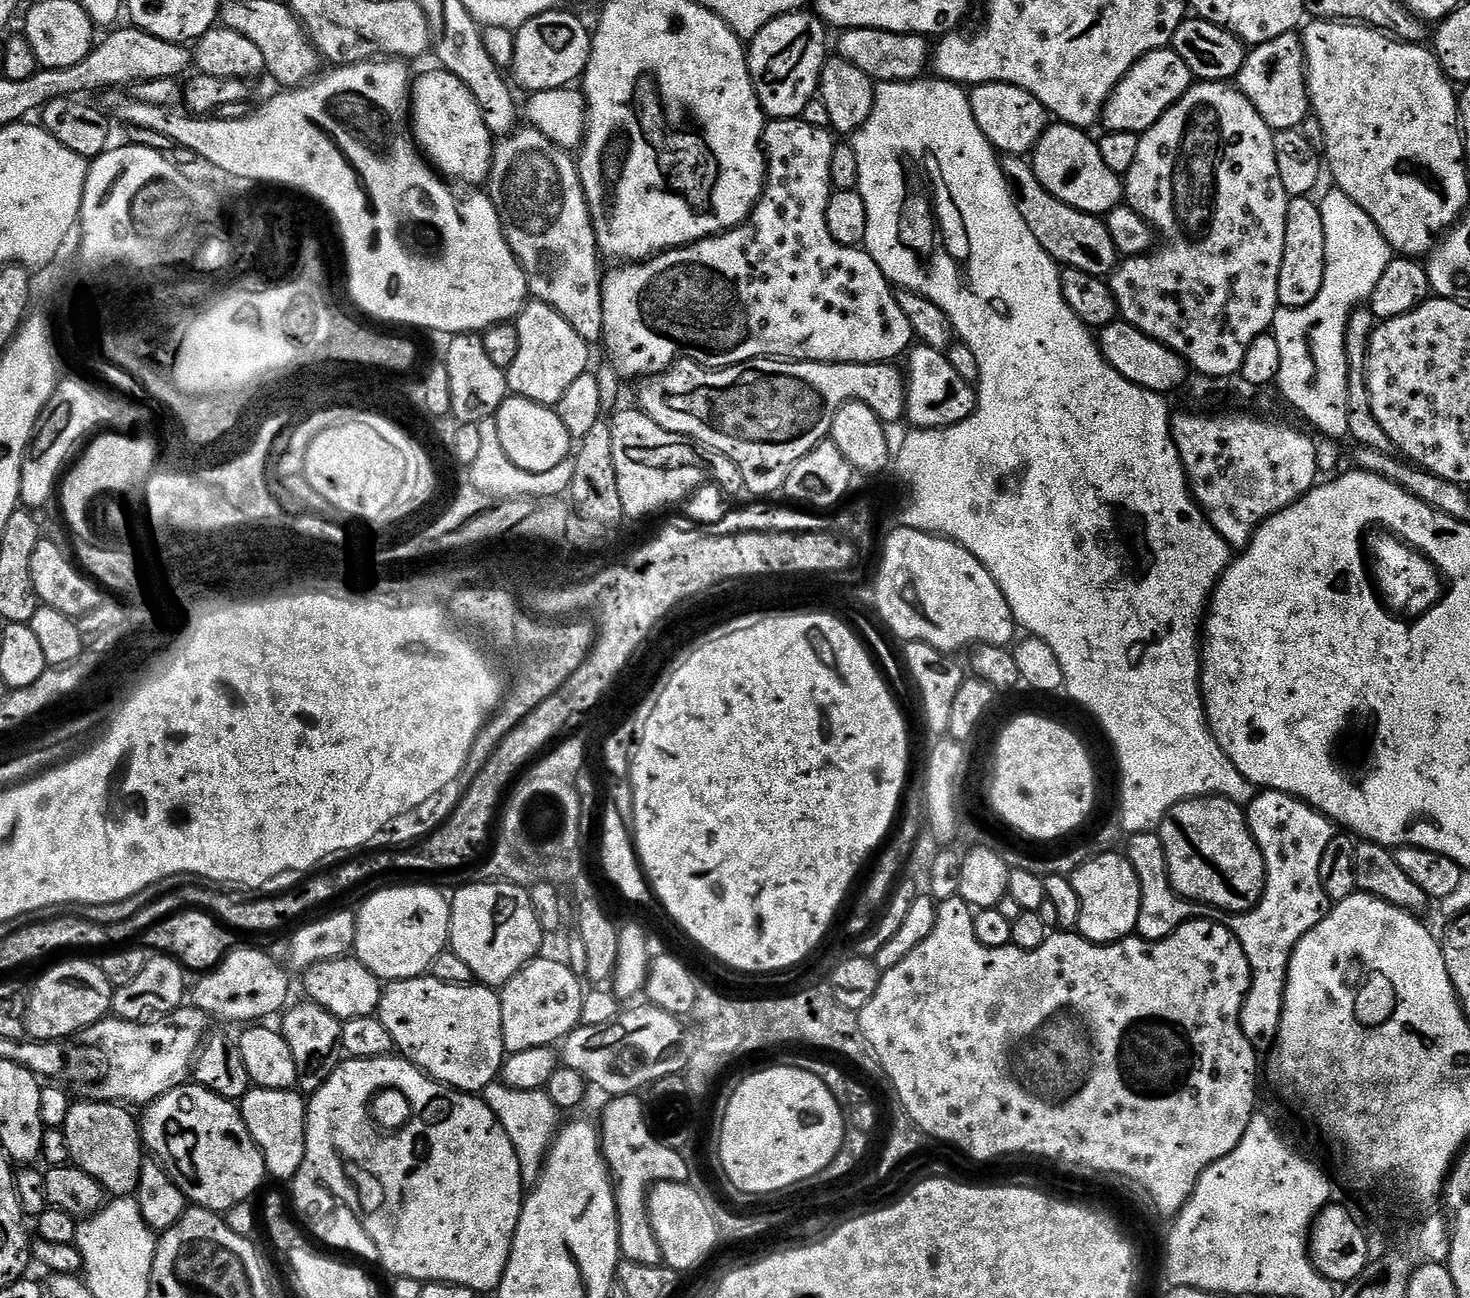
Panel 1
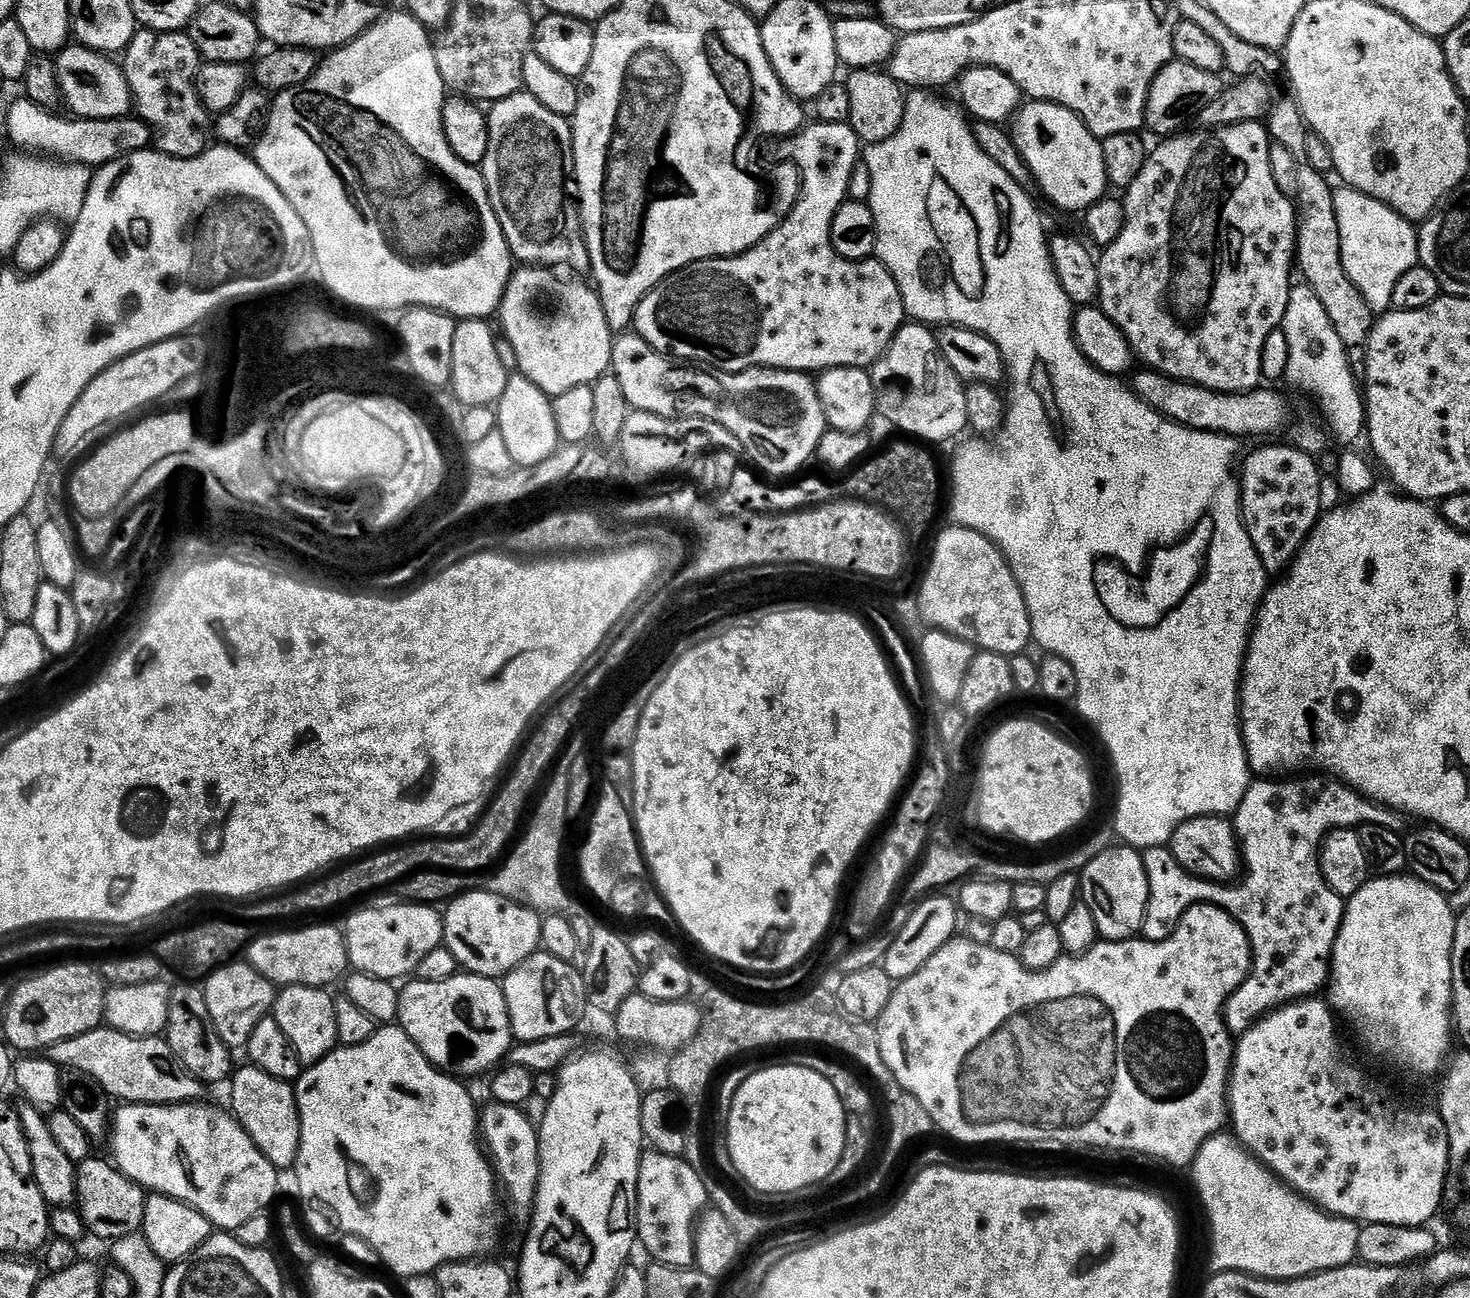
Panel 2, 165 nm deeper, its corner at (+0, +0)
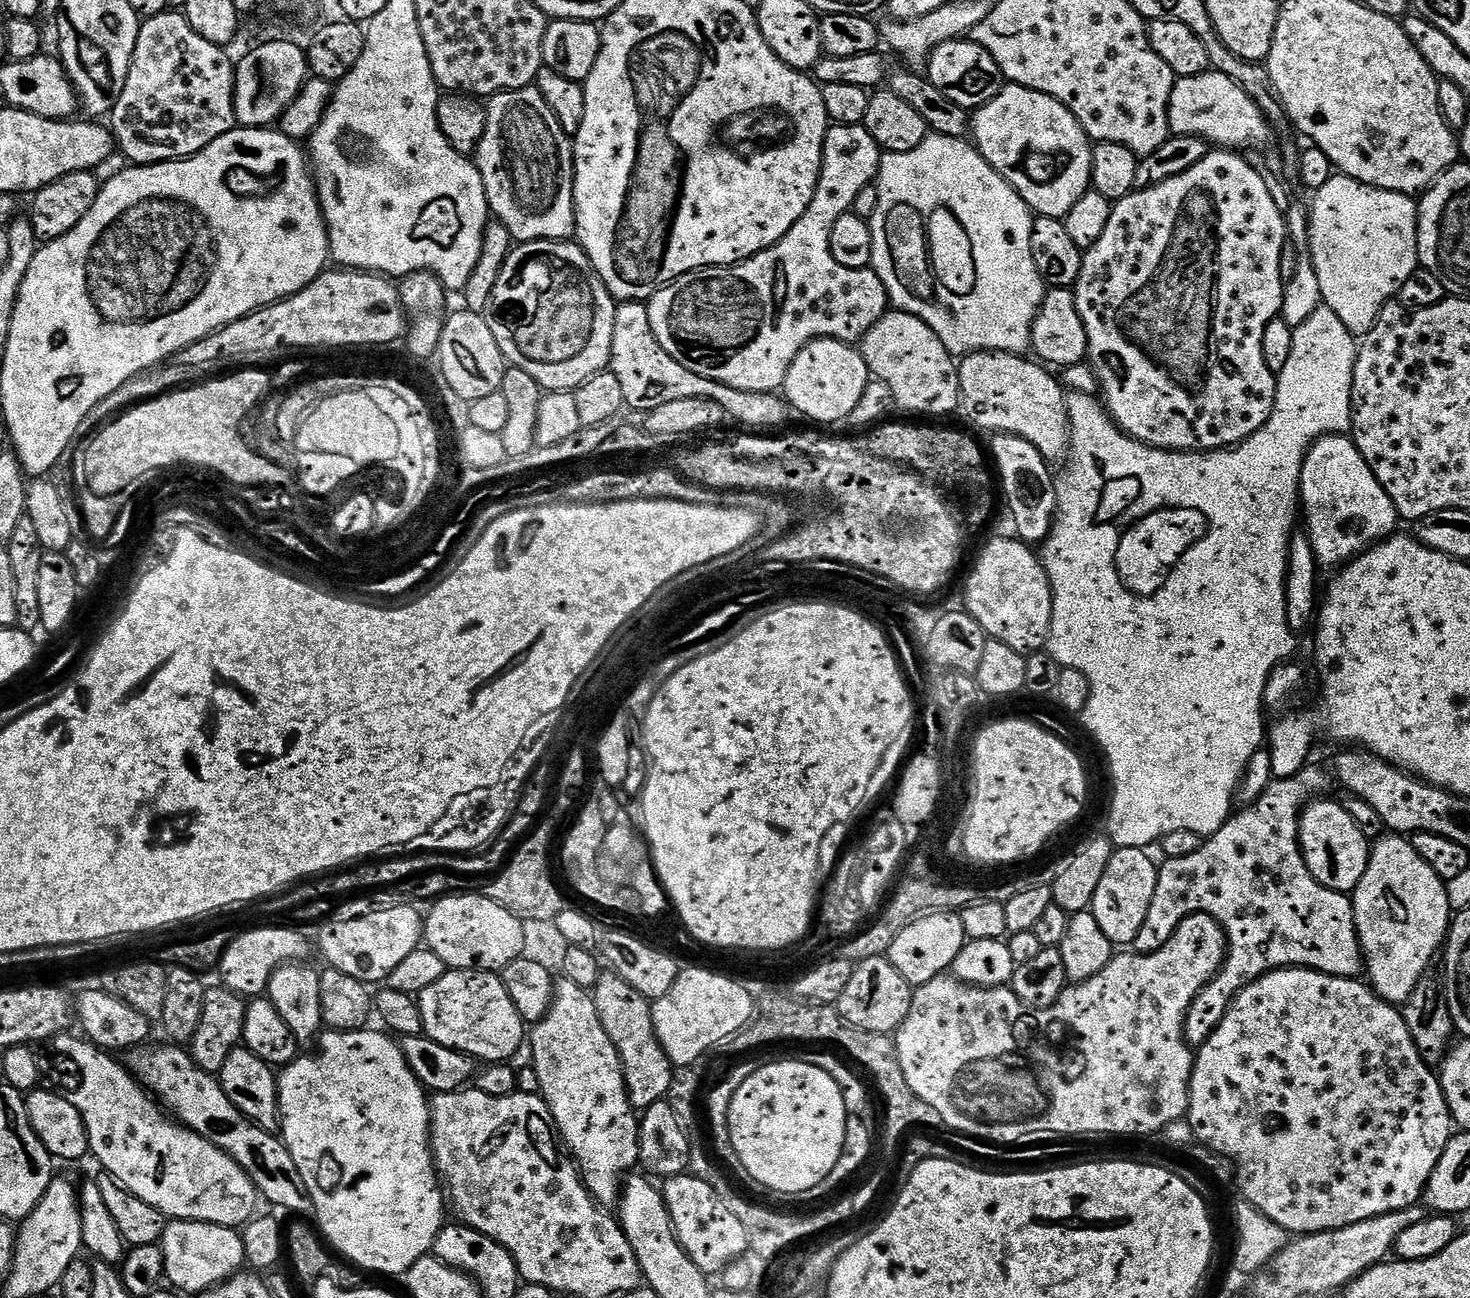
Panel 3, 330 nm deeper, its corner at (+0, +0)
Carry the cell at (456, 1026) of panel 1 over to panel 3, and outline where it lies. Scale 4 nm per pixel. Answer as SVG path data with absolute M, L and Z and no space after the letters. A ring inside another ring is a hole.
M445 971L434 986L428 986L418 993L418 1003L424 1035L429 1040L464 1052L477 1061L508 1062L523 1044L525 1047L526 1021L520 1016L497 973Z

